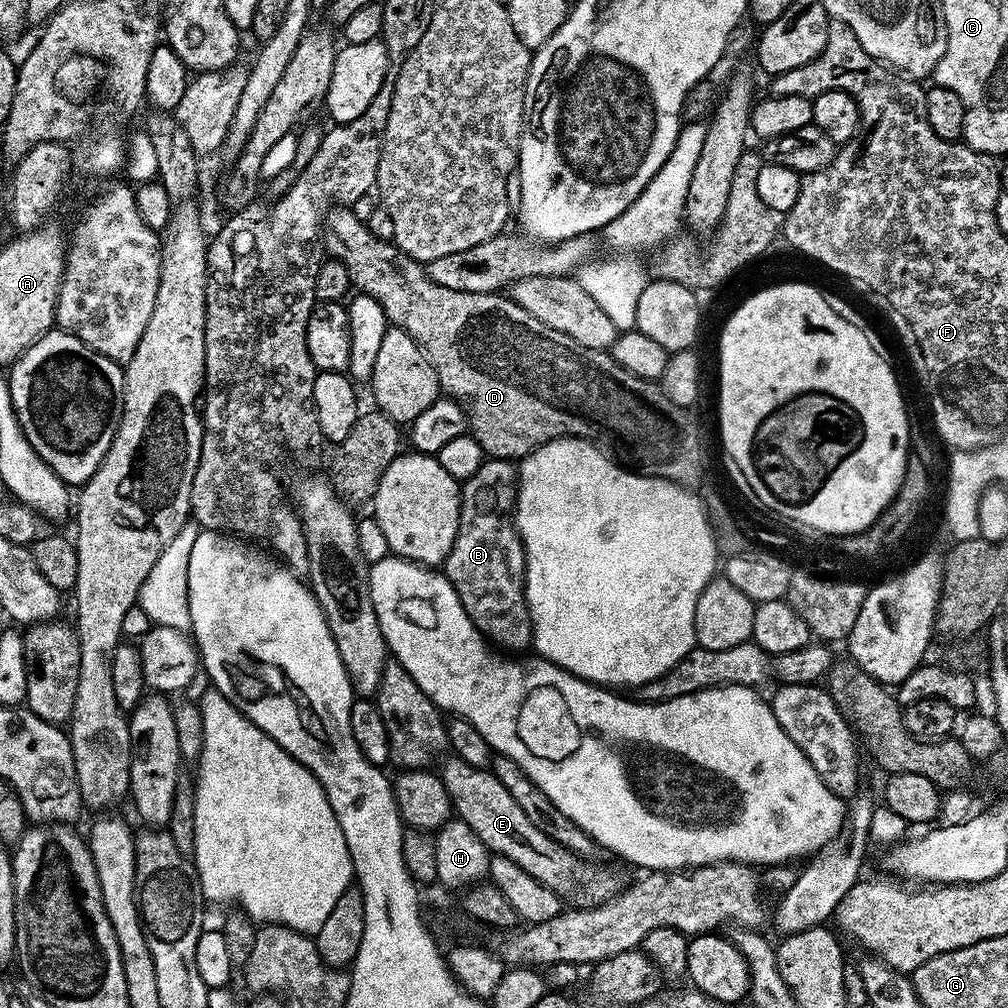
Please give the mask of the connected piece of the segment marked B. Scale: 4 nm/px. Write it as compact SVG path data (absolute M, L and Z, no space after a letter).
M485 459L478 474L463 481L460 489L460 521L454 546L445 558L442 571L454 586L466 614L474 626L493 645L501 649L513 648L513 653L520 654L524 647L533 643L532 615L528 613L528 603L524 597L524 544L516 533L514 523L514 505L518 487L518 472L511 460Z

